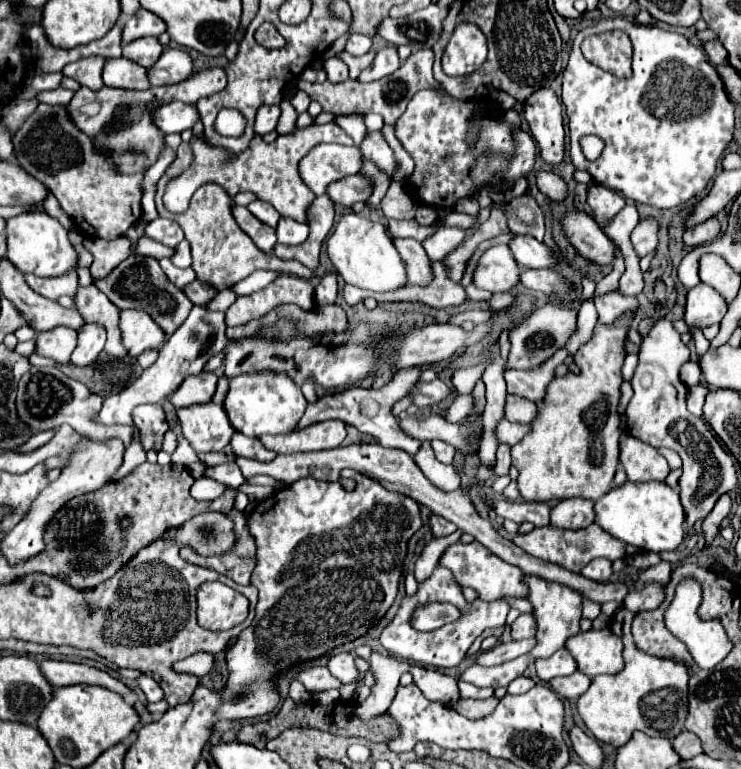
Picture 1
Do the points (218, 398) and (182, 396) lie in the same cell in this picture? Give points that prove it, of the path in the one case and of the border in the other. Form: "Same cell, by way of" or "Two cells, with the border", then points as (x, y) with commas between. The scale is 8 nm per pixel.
Two cells, with the border (212, 401), (213, 395), (217, 388), (217, 381), (219, 380), (220, 375)

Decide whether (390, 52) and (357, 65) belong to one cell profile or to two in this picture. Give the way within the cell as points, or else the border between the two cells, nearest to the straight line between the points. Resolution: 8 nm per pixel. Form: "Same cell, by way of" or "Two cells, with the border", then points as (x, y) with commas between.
Two cells, with the border (357, 80), (358, 76), (360, 76), (360, 74), (366, 68), (368, 68), (370, 64), (372, 64), (377, 52)

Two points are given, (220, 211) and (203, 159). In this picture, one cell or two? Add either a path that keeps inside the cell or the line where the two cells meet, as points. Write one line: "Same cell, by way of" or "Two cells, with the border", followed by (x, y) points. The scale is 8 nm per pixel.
Two cells, with the border (180, 214), (187, 210), (194, 192), (200, 186), (206, 184), (221, 186), (233, 197)

